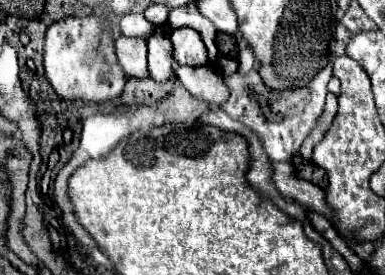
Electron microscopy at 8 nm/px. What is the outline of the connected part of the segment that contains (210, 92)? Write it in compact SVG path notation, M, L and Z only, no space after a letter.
M179 65L175 69L175 75L181 79L189 93L201 97L211 105L221 105L229 99L229 87L225 85L225 77L213 65L203 67Z

